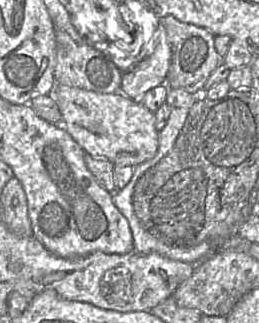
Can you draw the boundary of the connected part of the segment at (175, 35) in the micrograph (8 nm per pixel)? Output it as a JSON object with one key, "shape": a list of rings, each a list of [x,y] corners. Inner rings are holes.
{"shape":[[[165,16],[162,24],[171,48],[171,63],[164,85],[183,89],[194,95],[203,95],[206,81],[222,63],[222,58],[215,49],[215,35],[203,27],[180,22],[173,16]]]}

